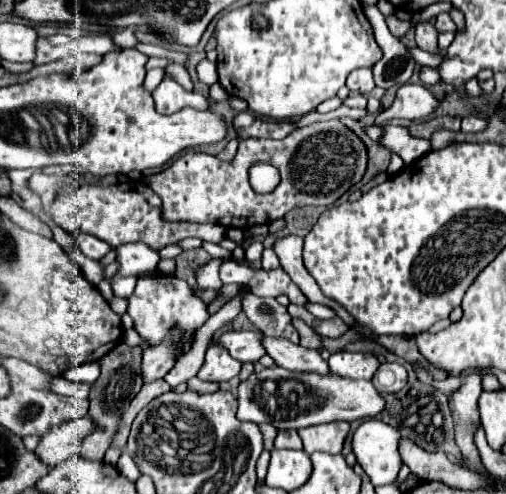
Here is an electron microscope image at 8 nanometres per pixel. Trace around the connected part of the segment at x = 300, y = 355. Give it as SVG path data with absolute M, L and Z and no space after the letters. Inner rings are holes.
M263 338L263 346L267 354L275 360L277 366L295 372L317 372L317 374L331 374L327 360L321 358L319 350L305 348L301 344L293 344L285 338Z

